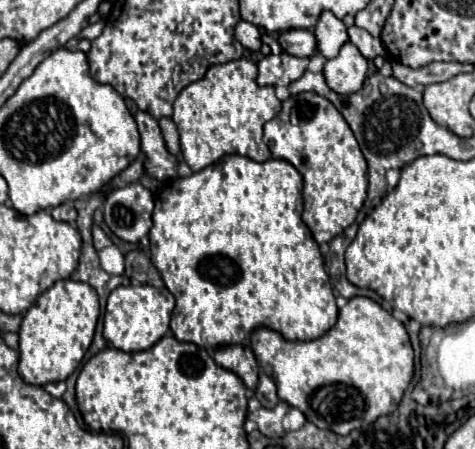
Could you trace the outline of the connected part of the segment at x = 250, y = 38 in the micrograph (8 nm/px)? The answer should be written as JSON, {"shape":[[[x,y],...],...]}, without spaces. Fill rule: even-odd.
{"shape":[[[238,21],[236,29],[234,29],[234,35],[236,35],[236,39],[238,39],[248,51],[258,51],[260,45],[262,45],[258,27],[254,27],[254,25],[248,23],[248,21]]]}

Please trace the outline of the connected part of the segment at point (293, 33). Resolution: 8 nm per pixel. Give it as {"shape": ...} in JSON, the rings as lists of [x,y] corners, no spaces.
{"shape":[[[290,29],[288,33],[280,33],[280,47],[296,57],[312,57],[316,53],[316,39],[306,29]]]}

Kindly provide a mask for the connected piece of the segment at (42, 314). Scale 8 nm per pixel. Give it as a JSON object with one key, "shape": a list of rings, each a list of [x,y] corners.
{"shape":[[[62,279],[56,281],[50,289],[46,289],[26,311],[18,331],[20,377],[32,385],[46,385],[54,381],[64,381],[70,373],[74,373],[92,343],[98,313],[100,305],[96,291],[82,281]]]}

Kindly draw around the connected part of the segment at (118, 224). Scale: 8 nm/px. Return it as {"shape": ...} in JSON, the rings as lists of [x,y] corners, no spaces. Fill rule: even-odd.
{"shape":[[[130,183],[106,197],[104,221],[122,241],[138,243],[152,227],[152,209],[152,193],[142,183]]]}

